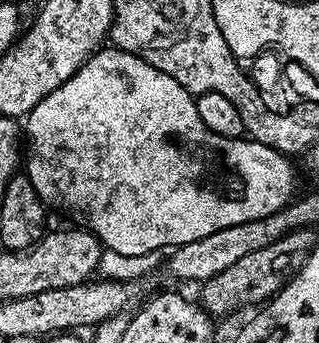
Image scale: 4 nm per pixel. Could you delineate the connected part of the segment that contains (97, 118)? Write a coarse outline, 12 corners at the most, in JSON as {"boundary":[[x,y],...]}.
{"boundary":[[103,48],[24,173],[125,256],[272,216],[293,161]]}

